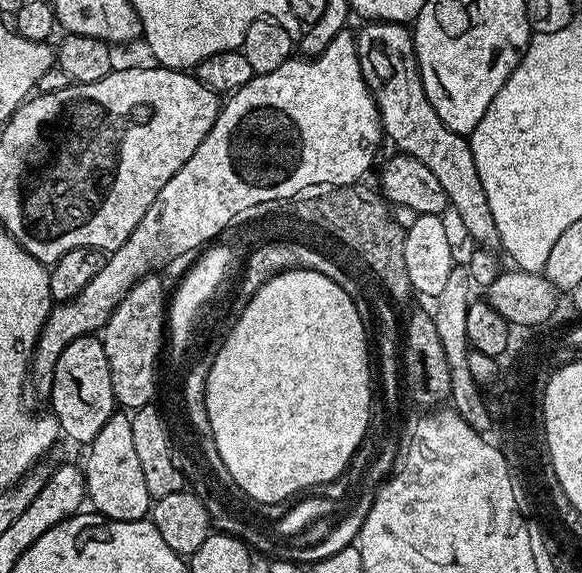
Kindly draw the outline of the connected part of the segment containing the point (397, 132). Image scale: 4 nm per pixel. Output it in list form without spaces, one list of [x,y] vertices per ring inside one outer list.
[[[375,21],[365,24],[364,27],[356,35],[359,63],[363,79],[375,97],[385,138],[389,138],[401,154],[422,161],[430,169],[445,190],[451,210],[458,215],[463,229],[475,246],[484,250],[499,250],[501,235],[494,222],[481,177],[478,176],[471,142],[445,125],[426,97],[420,67],[417,65],[415,38],[411,30],[403,24]]]

